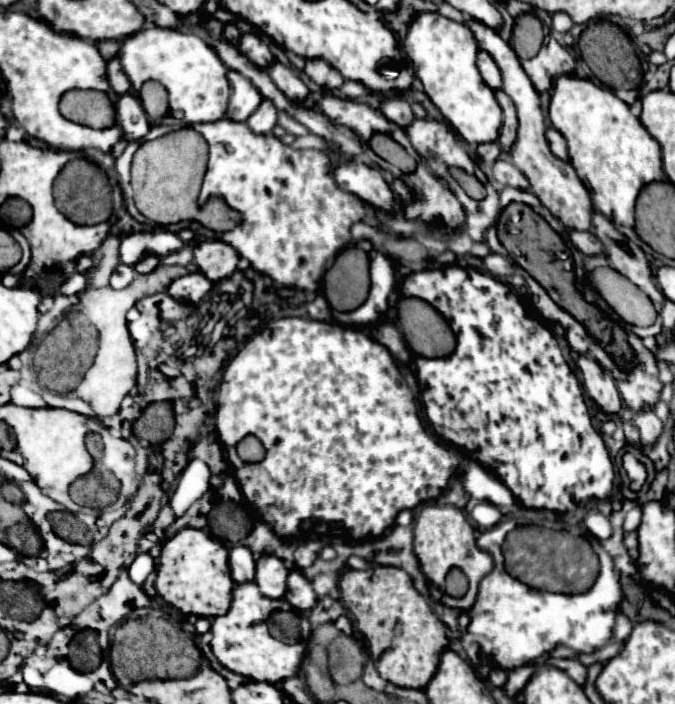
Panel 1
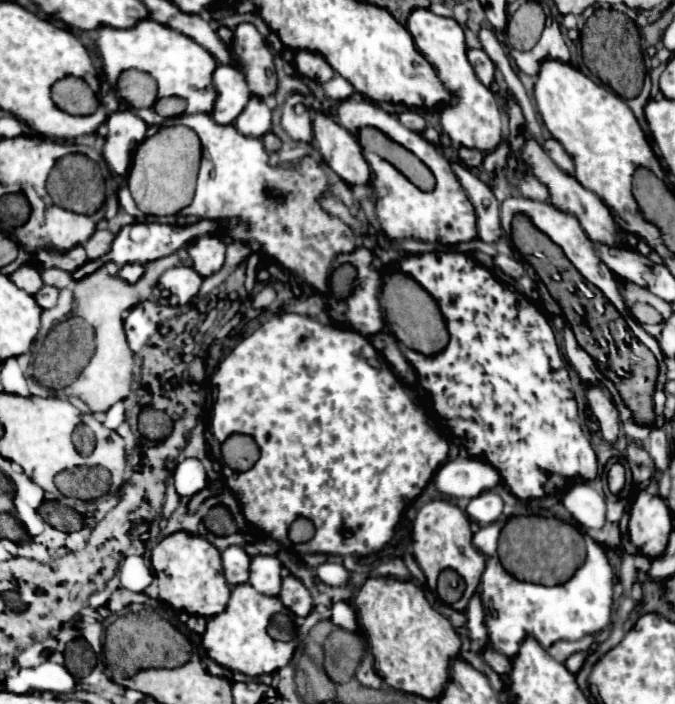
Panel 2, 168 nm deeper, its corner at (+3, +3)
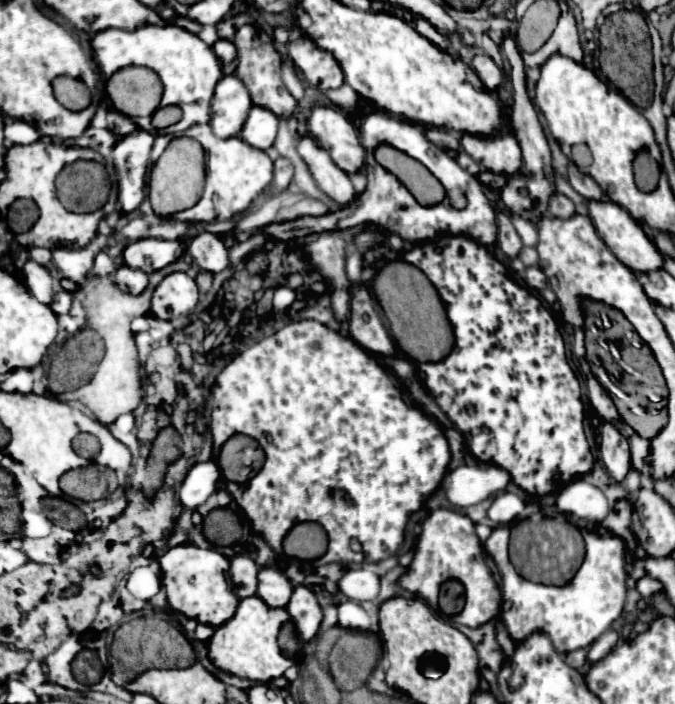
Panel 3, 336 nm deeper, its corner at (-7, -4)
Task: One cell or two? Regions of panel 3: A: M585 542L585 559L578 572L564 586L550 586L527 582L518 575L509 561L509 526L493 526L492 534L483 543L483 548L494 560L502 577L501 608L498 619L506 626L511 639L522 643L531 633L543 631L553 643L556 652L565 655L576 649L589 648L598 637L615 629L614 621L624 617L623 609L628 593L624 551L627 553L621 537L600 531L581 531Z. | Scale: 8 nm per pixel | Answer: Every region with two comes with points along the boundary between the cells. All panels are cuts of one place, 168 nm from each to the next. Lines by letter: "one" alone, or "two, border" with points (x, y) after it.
A: one

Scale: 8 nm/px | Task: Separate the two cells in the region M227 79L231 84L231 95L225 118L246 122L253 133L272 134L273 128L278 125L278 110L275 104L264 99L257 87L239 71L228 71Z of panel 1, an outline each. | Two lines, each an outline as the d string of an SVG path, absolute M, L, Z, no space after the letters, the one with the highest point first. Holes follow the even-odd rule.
M231 69L227 72L231 84L231 95L228 99L225 118L233 121L247 122L257 107L263 102L259 90L245 75Z
M264 99L257 110L247 119L247 125L253 133L260 135L272 134L273 128L278 125L278 110L269 99Z

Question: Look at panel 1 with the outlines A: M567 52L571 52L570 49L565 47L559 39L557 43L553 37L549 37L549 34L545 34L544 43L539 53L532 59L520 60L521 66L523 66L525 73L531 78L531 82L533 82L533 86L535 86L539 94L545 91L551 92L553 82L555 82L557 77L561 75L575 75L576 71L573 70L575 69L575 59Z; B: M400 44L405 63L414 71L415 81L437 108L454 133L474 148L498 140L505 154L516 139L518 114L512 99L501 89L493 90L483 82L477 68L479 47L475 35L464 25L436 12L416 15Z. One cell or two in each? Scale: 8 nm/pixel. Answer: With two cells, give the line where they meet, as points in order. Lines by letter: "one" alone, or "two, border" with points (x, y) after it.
A: one
B: two, border (494, 90), (494, 97), (501, 109), (498, 139)

